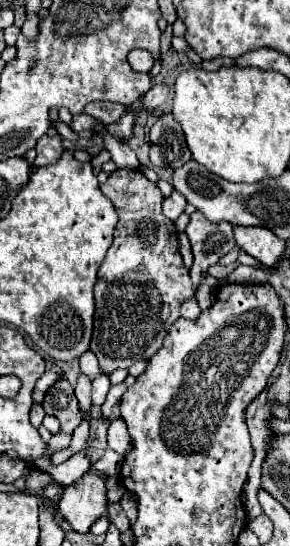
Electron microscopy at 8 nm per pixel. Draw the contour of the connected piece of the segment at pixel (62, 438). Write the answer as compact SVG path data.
M66 377L58 379L44 395L42 409L46 415L54 415L60 421L60 433L54 437L54 443L70 443L72 431L80 425L82 415L78 411L78 401L72 385Z

